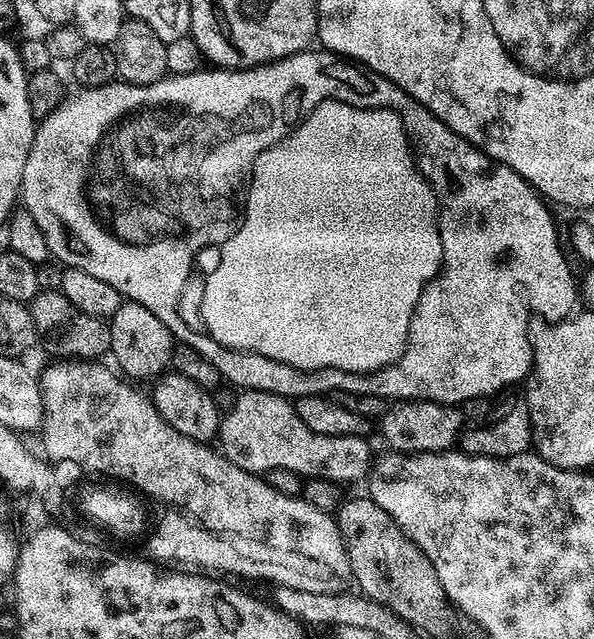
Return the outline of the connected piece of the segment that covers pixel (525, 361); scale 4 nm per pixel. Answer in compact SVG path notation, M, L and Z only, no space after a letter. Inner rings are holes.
M307 48L298 54L287 58L281 58L275 62L265 62L262 66L250 66L246 70L227 70L225 68L203 68L192 72L188 76L176 76L175 74L162 77L154 83L138 84L115 80L103 86L91 86L89 88L75 89L75 94L67 93L62 103L37 123L32 148L28 152L28 161L24 163L24 176L22 177L22 193L20 195L21 205L32 212L32 220L40 224L40 232L44 232L44 240L48 240L48 248L51 255L63 267L71 266L88 272L91 276L105 280L112 284L116 292L122 294L123 299L140 304L152 312L169 329L175 339L183 346L190 346L216 372L220 372L222 382L237 388L239 391L259 390L260 392L272 392L281 398L291 400L300 396L316 396L324 394L327 396L338 394L359 394L360 396L376 396L387 400L428 400L439 402L445 406L458 406L473 397L490 398L497 390L510 386L513 382L521 383L530 372L530 364L534 360L534 347L532 345L532 334L530 326L530 310L535 310L547 323L561 322L563 318L571 317L576 306L576 274L570 271L566 258L562 255L562 246L558 243L558 230L554 227L554 218L546 211L547 203L543 201L537 190L532 189L524 179L512 168L508 168L503 162L495 162L487 154L476 149L468 140L464 140L448 124L444 124L424 104L420 104L415 98L409 98L392 80L380 76L374 70L367 70L353 61L347 60L337 54L330 53L325 48ZM324 100L331 102L343 102L349 106L359 106L369 110L395 110L402 115L406 124L406 136L410 140L418 170L429 182L434 190L434 198L438 202L438 231L440 232L440 244L442 245L442 266L433 279L422 289L420 300L414 309L414 315L410 321L410 338L406 342L404 352L398 362L385 366L382 370L371 370L367 374L346 372L340 368L316 368L315 370L301 370L292 368L292 364L280 364L280 360L271 360L268 356L260 356L256 352L247 350L233 350L224 344L220 344L211 334L201 329L193 330L188 323L182 319L178 311L178 301L182 298L182 282L190 278L190 265L194 257L201 252L205 246L221 247L222 243L234 235L236 227L240 222L240 195L247 185L250 173L254 170L254 162L268 148L281 142L307 114L318 107Z

